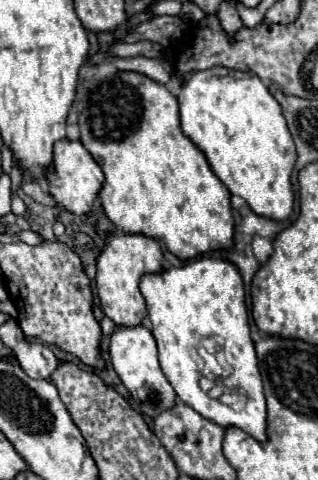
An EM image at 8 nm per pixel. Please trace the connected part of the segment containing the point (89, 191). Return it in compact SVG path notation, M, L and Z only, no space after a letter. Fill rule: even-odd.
M68 139L54 143L54 171L48 173L46 179L48 179L48 189L56 199L56 203L74 215L92 213L92 203L98 197L104 183L100 165L92 159L92 155L84 149L84 145L80 141L68 141Z

